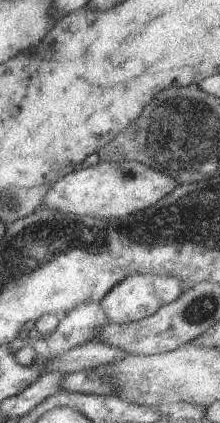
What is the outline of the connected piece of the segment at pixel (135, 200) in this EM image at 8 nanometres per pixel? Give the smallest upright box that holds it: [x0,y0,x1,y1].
[41,161,179,218]

